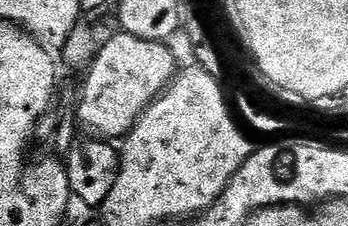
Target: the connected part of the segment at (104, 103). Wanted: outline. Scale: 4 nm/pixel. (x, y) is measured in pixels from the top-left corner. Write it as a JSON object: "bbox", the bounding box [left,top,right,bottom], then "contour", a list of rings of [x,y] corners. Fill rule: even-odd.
{"bbox":[75,30,178,142],"contour":[[[123,30],[117,33],[117,36],[110,37],[104,45],[99,45],[98,51],[86,68],[88,77],[85,78],[84,89],[80,92],[80,104],[75,105],[79,127],[89,128],[93,137],[109,142],[116,142],[127,136],[140,115],[168,89],[172,79],[178,75],[176,56],[168,49],[169,45],[165,41],[134,38]]]}

